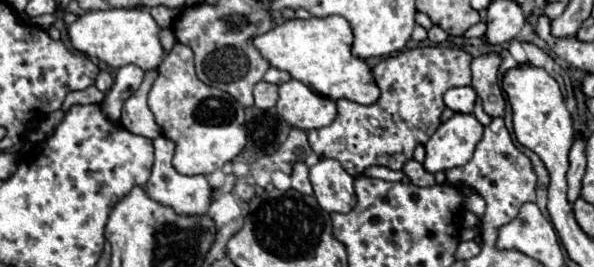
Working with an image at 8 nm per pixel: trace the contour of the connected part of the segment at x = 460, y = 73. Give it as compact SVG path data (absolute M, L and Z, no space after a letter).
M426 46L414 50L402 50L396 56L380 60L372 72L380 88L378 102L362 106L350 100L338 100L338 116L330 126L310 130L308 142L320 158L338 160L344 170L360 178L370 166L386 166L390 170L402 170L418 144L426 144L434 130L440 126L444 112L444 92L454 86L466 86L472 82L470 74L472 56L462 48Z

